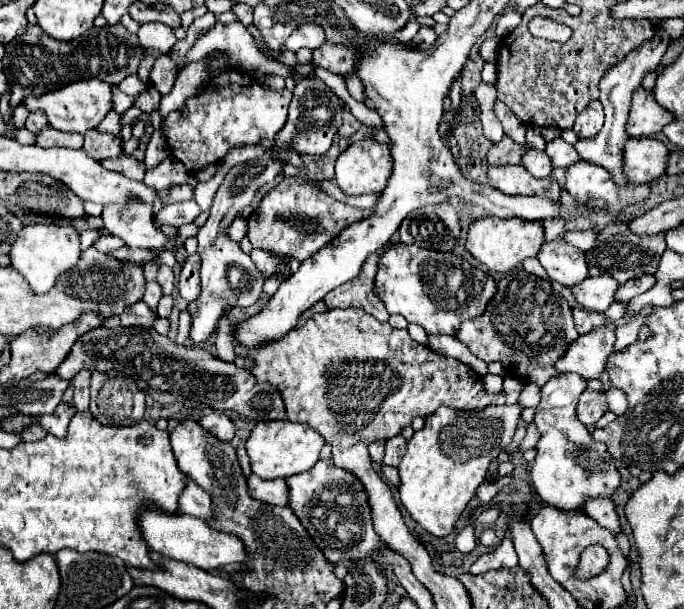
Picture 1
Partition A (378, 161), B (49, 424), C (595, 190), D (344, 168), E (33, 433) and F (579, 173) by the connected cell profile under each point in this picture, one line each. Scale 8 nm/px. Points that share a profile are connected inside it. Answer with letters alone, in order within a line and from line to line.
A D
B
C F
E

